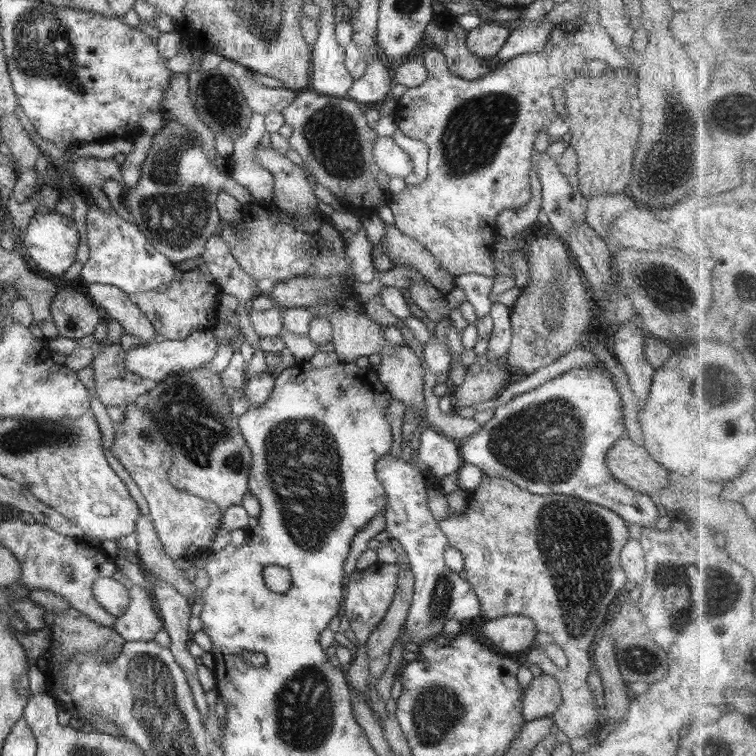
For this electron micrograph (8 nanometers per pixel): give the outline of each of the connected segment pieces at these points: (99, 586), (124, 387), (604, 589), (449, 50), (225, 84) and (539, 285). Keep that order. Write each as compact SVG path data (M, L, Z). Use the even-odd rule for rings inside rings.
M96 578L92 584L91 592L98 604L112 616L120 617L128 609L128 603L130 603L128 590L118 580Z
M112 344L94 352L91 367L94 370L94 390L104 406L133 404L140 394L146 394L156 381L140 378L128 372L124 366L124 353L121 344Z
M485 475L485 478L482 478L480 486L470 492L470 495L467 497L466 514L440 520L439 526L448 537L449 545L462 553L464 558L462 572L467 575L465 576L465 580L472 586L472 589L478 596L481 617L495 619L508 615L528 616L528 618L532 618L534 624L536 624L537 632L550 634L554 642L565 652L565 655L568 657L568 666L562 668L560 674L556 675L561 690L562 702L551 718L553 722L556 723L558 729L568 736L569 740L578 736L586 737L587 733L596 727L598 716L600 715L598 708L596 708L595 695L587 681L588 672L590 672L593 664L593 660L590 659L590 654L588 653L588 648L590 648L590 644L592 644L594 638L596 638L598 627L604 622L604 616L606 616L606 612L608 612L608 605L614 600L618 591L629 585L626 574L620 566L619 559L622 548L624 548L628 539L631 538L630 535L628 535L625 520L612 510L604 508L604 506L599 506L598 504L587 502L580 498L566 496L565 494L534 494L528 492L528 490L519 488L506 478Z
M448 13L436 14L423 33L424 43L436 45L448 64L460 78L480 78L490 72L488 60L480 58L466 47L467 32Z
M218 68L206 71L200 75L197 95L198 118L204 121L204 124L208 125L212 132L220 130L235 140L246 131L252 112L241 92L238 81L232 75L222 74Z
M559 235L535 238L526 249L529 254L525 260L528 260L531 277L528 286L521 289L520 296L511 307L512 340L507 352L506 366L516 372L520 370L520 374L529 375L542 366L552 364L584 340L586 326L595 320L595 302L582 285L582 270Z

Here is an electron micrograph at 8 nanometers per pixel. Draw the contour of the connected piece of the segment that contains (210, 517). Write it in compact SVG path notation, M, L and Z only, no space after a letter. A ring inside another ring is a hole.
M133 405L124 413L124 422L115 424L116 437L112 444L112 455L130 473L130 477L140 488L148 501L150 518L159 536L164 552L173 559L180 557L197 560L209 553L210 541L220 528L222 512L218 506L208 503L194 494L177 490L168 477L170 469L170 446L164 440L160 428L148 410Z

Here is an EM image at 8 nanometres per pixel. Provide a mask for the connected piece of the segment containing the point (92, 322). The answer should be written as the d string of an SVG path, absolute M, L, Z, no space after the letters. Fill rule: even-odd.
M59 282L52 299L51 315L60 336L81 339L93 334L101 323L100 312L79 283Z

